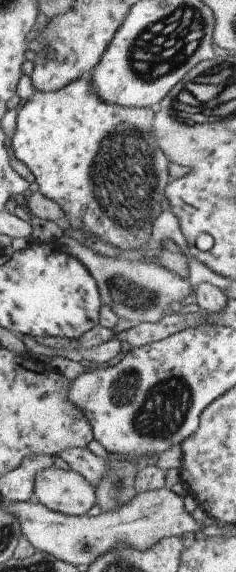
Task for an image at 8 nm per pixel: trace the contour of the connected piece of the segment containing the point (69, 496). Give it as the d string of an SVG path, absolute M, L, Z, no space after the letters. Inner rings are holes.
M47 468L35 474L33 494L47 510L65 516L83 516L96 504L94 488L77 472Z

